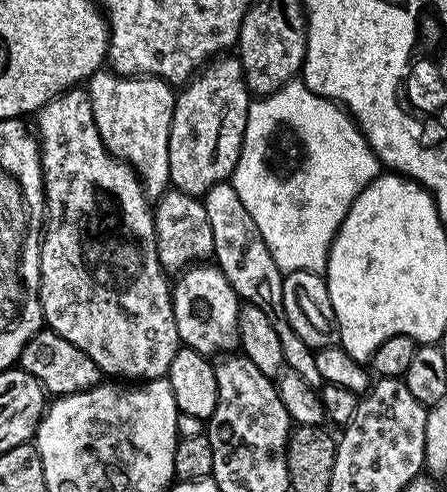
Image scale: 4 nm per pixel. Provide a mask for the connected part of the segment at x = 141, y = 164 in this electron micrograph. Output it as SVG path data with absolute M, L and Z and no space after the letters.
M98 71L89 78L87 92L95 115L95 127L107 151L111 156L126 161L137 172L146 197L162 197L170 188L167 135L173 122L174 86L159 77L131 77Z

